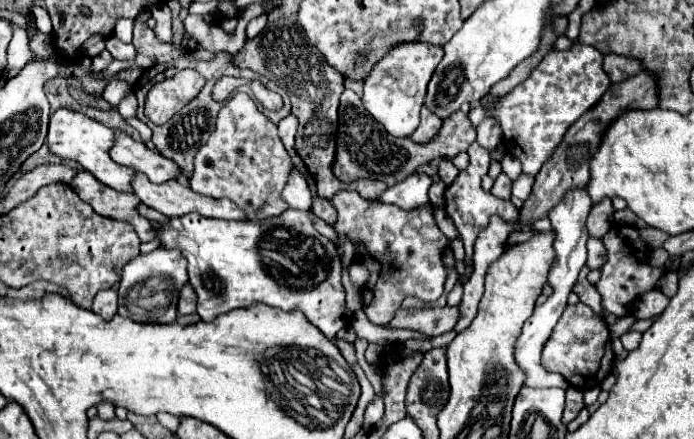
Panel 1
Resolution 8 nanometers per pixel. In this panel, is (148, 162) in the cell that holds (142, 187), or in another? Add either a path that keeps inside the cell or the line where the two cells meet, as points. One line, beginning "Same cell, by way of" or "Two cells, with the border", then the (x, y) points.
Two cells, with the border (134, 171), (145, 173), (153, 183), (164, 183), (169, 181), (169, 179), (177, 178)

